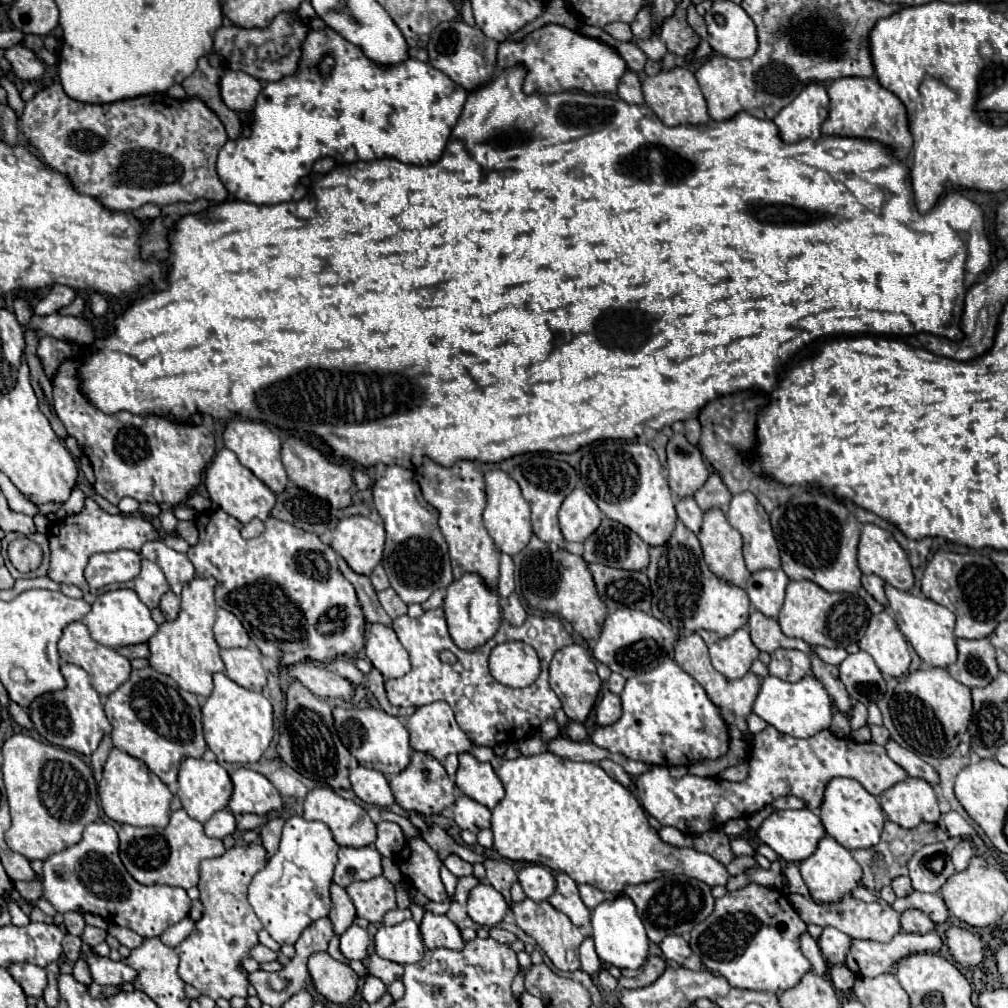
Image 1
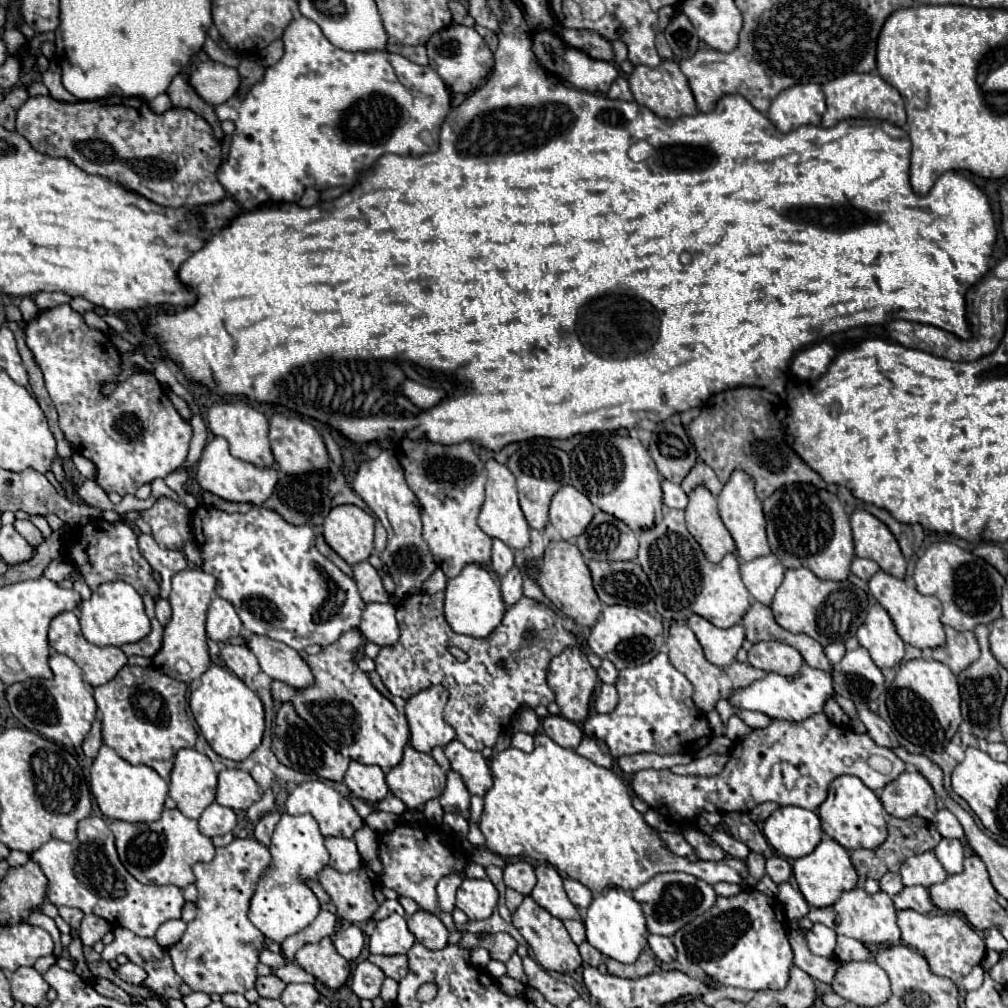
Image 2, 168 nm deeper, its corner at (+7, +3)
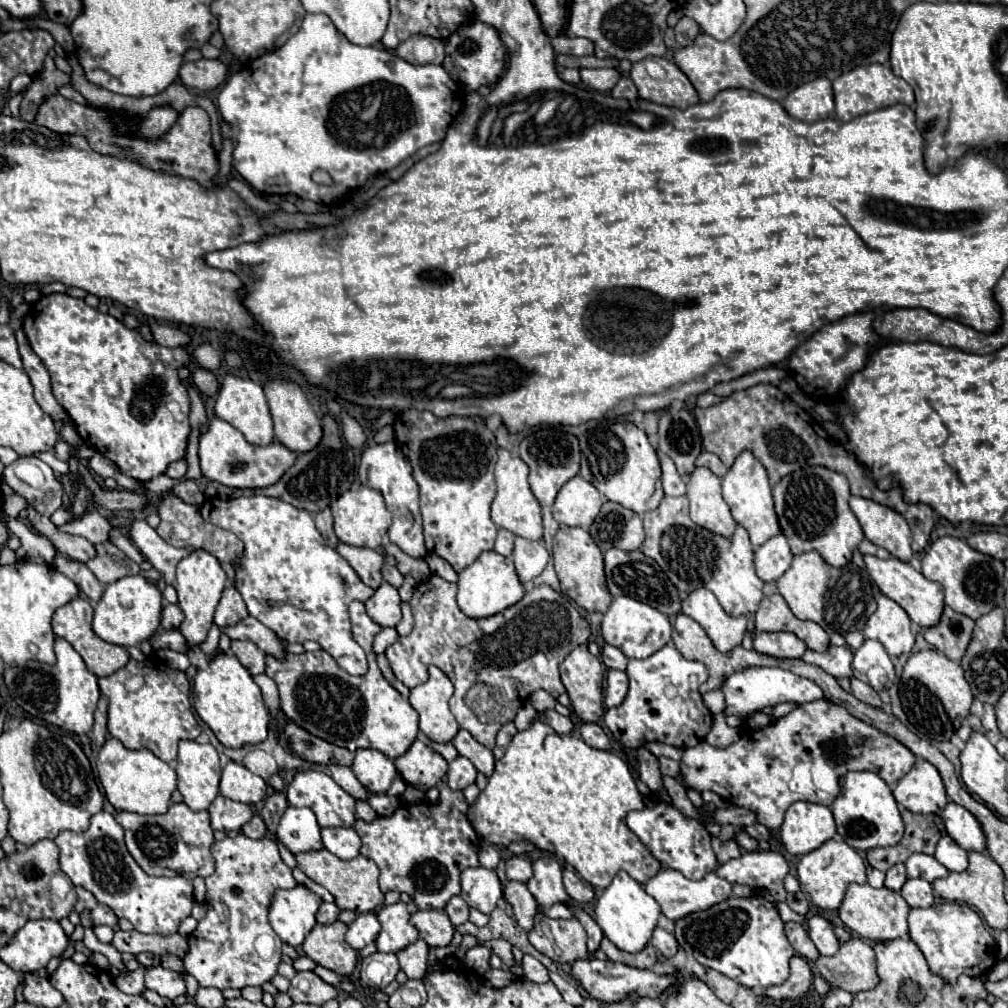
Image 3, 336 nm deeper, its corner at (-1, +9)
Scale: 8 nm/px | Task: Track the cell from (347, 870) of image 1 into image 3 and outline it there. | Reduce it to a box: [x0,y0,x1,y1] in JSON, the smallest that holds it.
[321,827,361,859]

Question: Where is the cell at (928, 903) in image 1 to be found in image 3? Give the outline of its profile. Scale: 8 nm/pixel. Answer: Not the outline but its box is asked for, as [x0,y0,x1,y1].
[899,879,933,907]

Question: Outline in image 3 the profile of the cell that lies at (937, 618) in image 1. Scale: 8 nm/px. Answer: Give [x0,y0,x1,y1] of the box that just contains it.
[863,555,945,629]

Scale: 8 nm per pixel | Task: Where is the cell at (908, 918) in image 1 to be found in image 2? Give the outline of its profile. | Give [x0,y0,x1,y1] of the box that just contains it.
[897,911,985,983]

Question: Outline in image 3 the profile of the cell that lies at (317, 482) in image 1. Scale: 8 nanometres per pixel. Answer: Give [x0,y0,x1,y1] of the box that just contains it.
[265,381,323,451]

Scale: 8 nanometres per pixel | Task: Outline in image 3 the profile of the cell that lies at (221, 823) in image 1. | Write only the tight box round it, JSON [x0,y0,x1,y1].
[207,795,253,833]

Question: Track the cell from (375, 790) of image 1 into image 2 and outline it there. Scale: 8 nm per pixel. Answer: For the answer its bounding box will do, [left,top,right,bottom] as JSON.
[345,761,389,805]

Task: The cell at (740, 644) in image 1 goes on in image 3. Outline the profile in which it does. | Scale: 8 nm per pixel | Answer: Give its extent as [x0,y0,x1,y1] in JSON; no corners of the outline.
[681,589,747,653]

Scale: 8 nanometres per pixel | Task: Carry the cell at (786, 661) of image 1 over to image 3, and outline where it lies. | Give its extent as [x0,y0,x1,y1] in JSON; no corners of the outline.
[753,631,807,659]

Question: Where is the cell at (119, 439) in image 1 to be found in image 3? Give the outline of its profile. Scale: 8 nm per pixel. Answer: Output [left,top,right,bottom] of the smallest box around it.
[23,293,191,483]

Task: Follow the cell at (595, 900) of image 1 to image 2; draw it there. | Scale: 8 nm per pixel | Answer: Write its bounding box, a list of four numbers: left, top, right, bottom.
[563,877,593,907]

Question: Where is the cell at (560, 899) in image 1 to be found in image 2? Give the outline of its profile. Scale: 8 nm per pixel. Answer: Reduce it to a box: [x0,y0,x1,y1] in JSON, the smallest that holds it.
[531,865,579,919]

